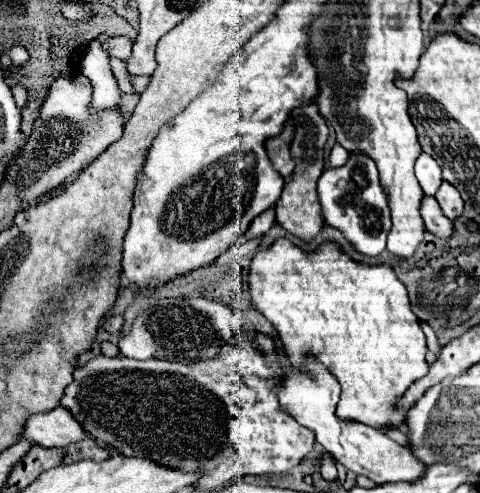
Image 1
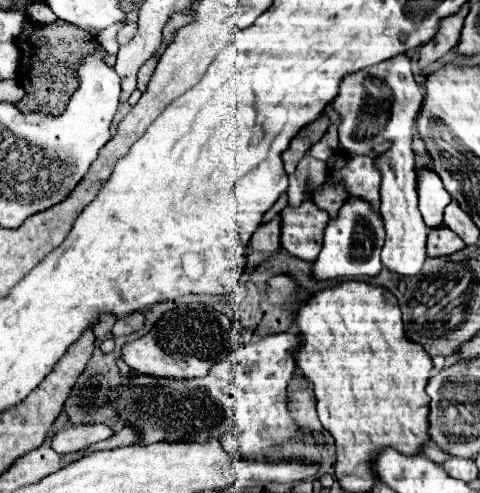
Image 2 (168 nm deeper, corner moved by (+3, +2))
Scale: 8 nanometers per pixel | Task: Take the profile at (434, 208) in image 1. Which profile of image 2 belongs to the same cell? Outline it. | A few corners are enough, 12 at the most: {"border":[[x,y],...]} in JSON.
{"border":[[446,226],[430,230],[428,256],[464,250],[464,242]]}

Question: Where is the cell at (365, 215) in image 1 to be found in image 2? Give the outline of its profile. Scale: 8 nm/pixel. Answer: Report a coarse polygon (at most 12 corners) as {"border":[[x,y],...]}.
{"border":[[348,200],[326,228],[316,280],[374,278],[382,216]]}

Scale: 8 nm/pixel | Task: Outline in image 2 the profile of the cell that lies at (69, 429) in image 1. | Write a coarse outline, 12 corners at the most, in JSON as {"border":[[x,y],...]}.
{"border":[[66,424],[52,440],[58,454],[82,452],[114,434],[104,424]]}

